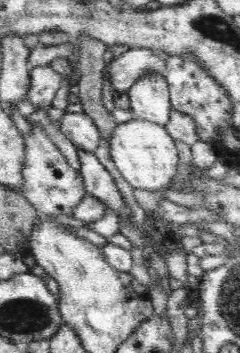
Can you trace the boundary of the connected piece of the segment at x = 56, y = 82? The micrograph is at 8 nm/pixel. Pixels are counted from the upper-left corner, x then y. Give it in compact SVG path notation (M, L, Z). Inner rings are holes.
M50 64L35 65L31 69L31 88L28 98L38 107L48 110L52 107L55 92L61 88L64 74Z

